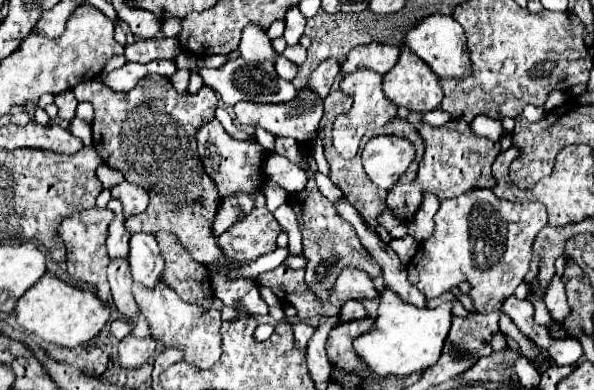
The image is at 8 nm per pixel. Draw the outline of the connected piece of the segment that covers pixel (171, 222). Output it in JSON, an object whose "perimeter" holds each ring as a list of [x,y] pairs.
{"perimeter":[[[158,74],[144,78],[144,80],[142,80],[142,82],[138,82],[138,86],[136,86],[136,88],[132,88],[130,92],[114,92],[114,90],[110,90],[108,86],[104,86],[104,84],[102,84],[102,82],[98,82],[98,80],[82,82],[82,84],[78,84],[72,92],[74,92],[74,96],[78,98],[78,102],[92,102],[92,104],[94,104],[94,120],[92,120],[94,148],[100,152],[100,156],[102,156],[104,164],[108,164],[108,166],[112,166],[112,168],[120,170],[120,172],[126,176],[126,180],[128,180],[130,184],[142,186],[142,188],[148,192],[148,196],[150,196],[150,206],[148,206],[148,210],[146,210],[144,214],[136,214],[136,216],[132,216],[132,218],[128,218],[128,220],[126,220],[126,228],[128,228],[128,232],[130,232],[130,234],[136,234],[136,232],[156,234],[158,230],[168,230],[168,232],[174,232],[174,234],[178,236],[178,240],[182,242],[182,246],[184,246],[184,248],[188,248],[188,252],[192,254],[192,258],[194,258],[196,262],[200,262],[200,264],[212,264],[212,266],[216,266],[216,268],[218,268],[220,272],[224,272],[224,274],[226,274],[226,272],[230,272],[230,270],[234,268],[234,264],[230,264],[230,262],[224,258],[224,252],[220,250],[220,246],[218,246],[218,242],[216,242],[216,238],[214,238],[214,234],[212,234],[212,230],[214,230],[214,228],[212,228],[212,222],[214,222],[216,212],[218,212],[218,208],[220,208],[220,194],[216,194],[216,184],[212,184],[212,178],[208,178],[208,174],[204,172],[204,166],[202,166],[202,162],[200,162],[200,158],[198,158],[196,140],[194,140],[196,130],[198,130],[202,124],[206,124],[208,120],[212,120],[212,118],[214,118],[214,110],[216,110],[216,106],[218,106],[218,96],[216,96],[216,92],[211,87],[205,85],[197,94],[188,94],[188,92],[184,92],[186,94],[178,94],[178,92],[172,88],[170,80],[168,80],[168,78],[164,78],[164,76],[158,76]]]}

